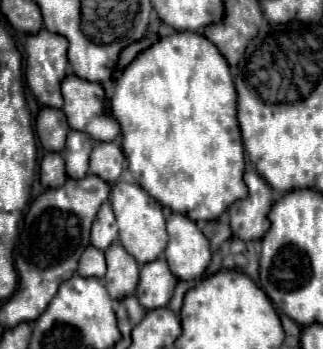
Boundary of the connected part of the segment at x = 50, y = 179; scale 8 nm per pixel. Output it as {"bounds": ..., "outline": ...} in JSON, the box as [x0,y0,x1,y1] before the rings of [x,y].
{"bounds":[39,153,67,189],"outline":[[[47,153],[41,161],[41,169],[39,169],[39,177],[41,177],[41,185],[43,187],[51,187],[57,189],[67,181],[65,175],[65,161],[59,153]]]}

